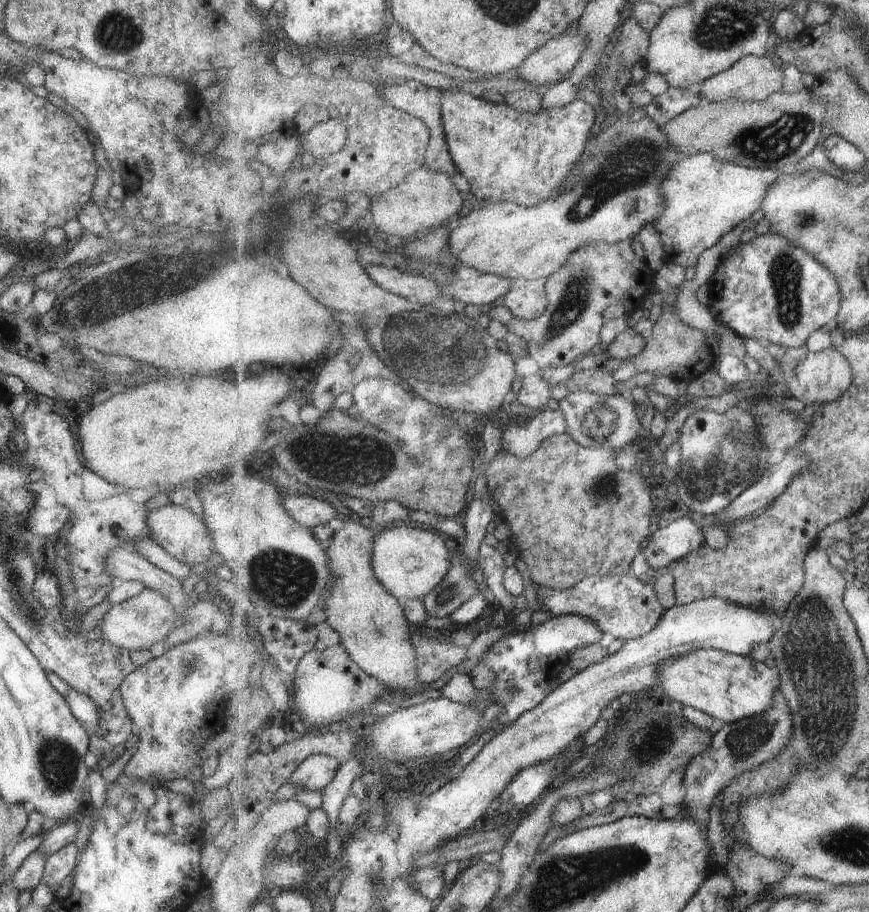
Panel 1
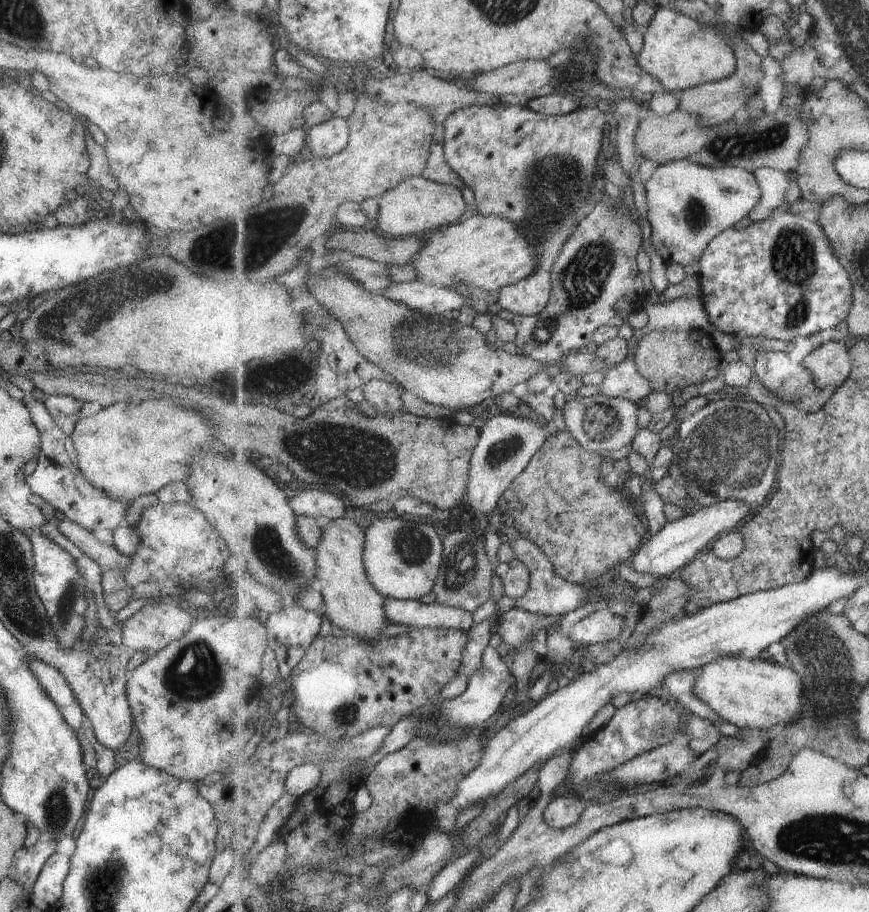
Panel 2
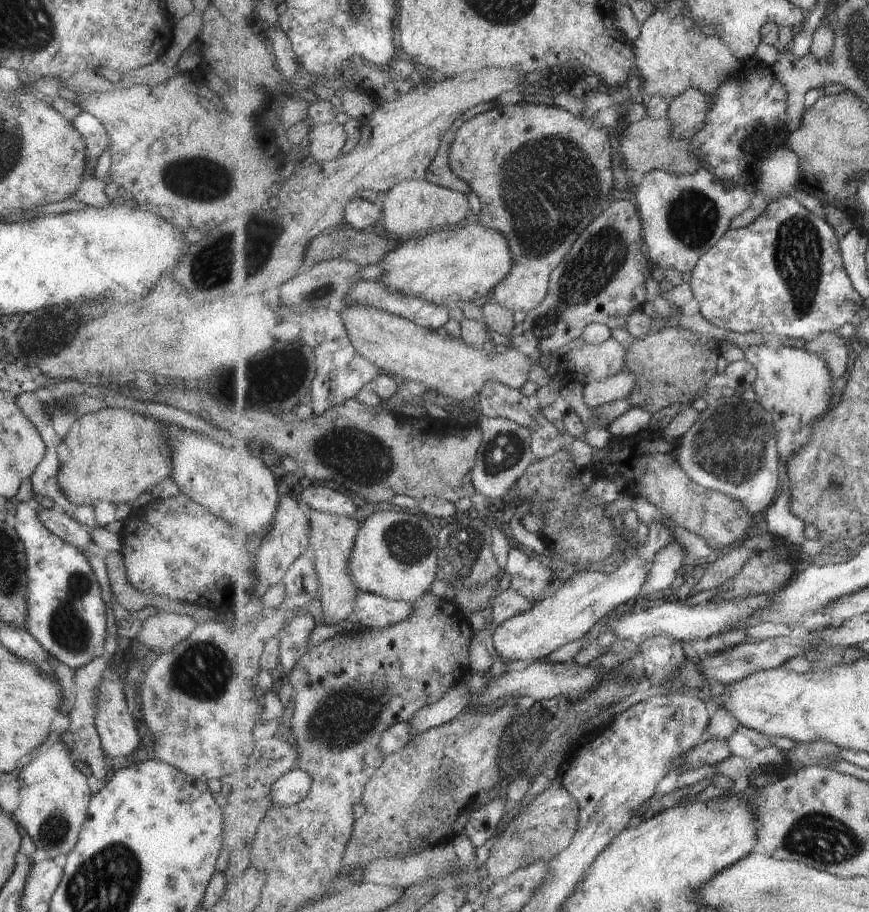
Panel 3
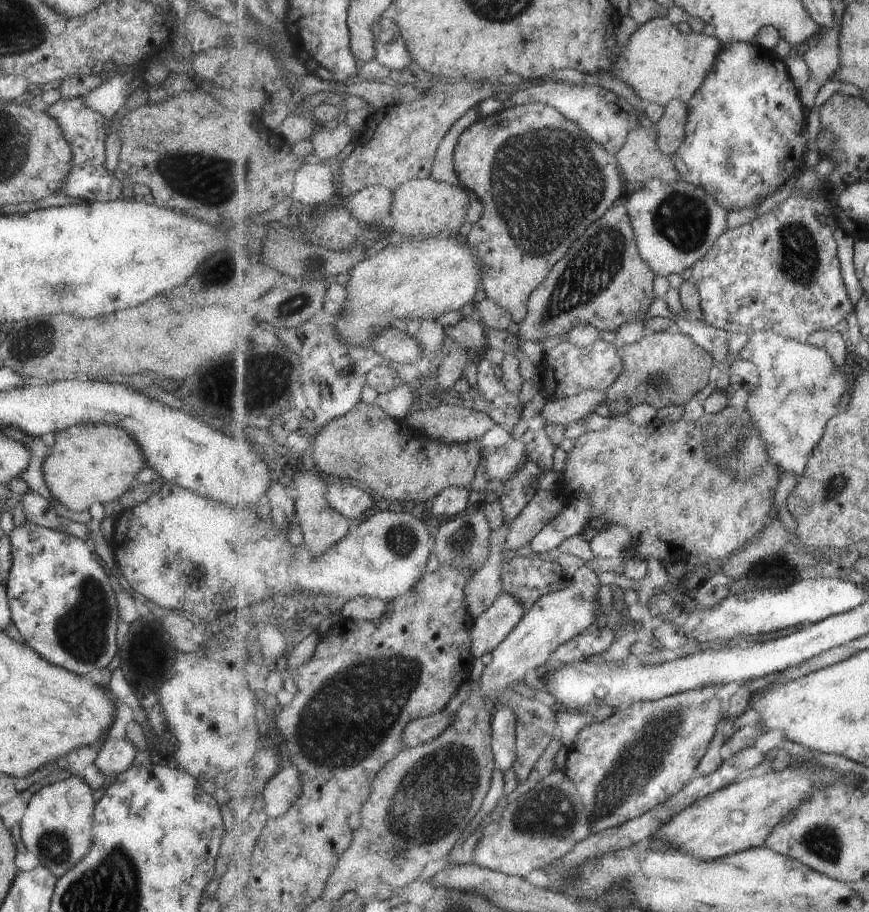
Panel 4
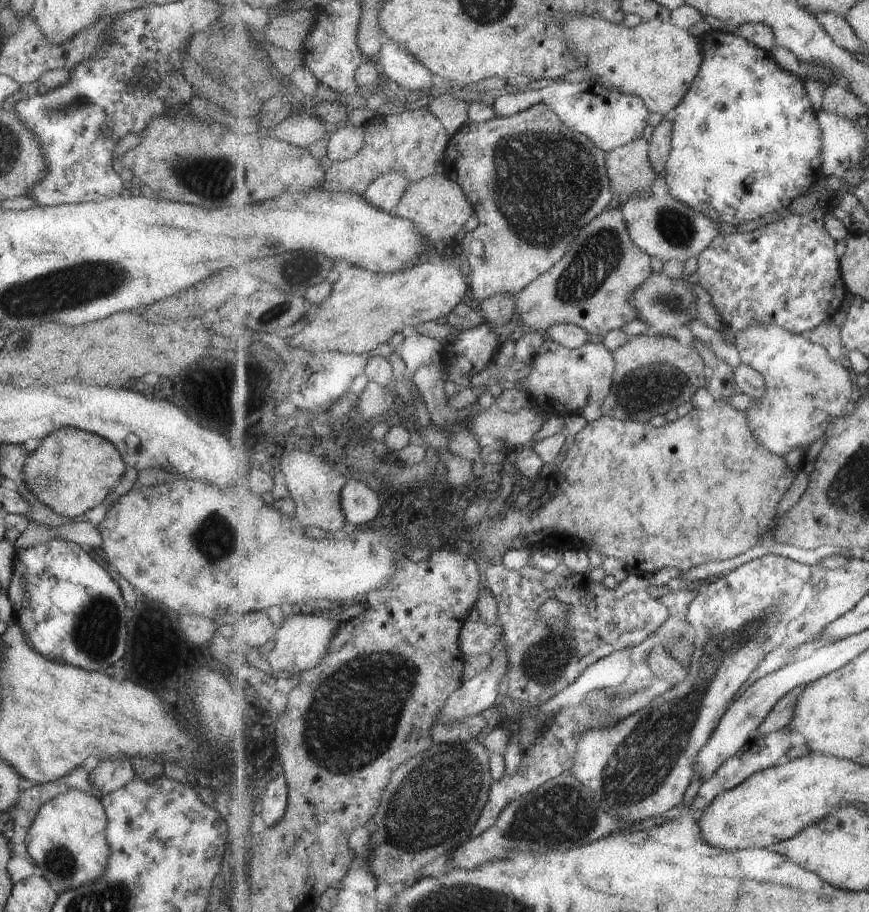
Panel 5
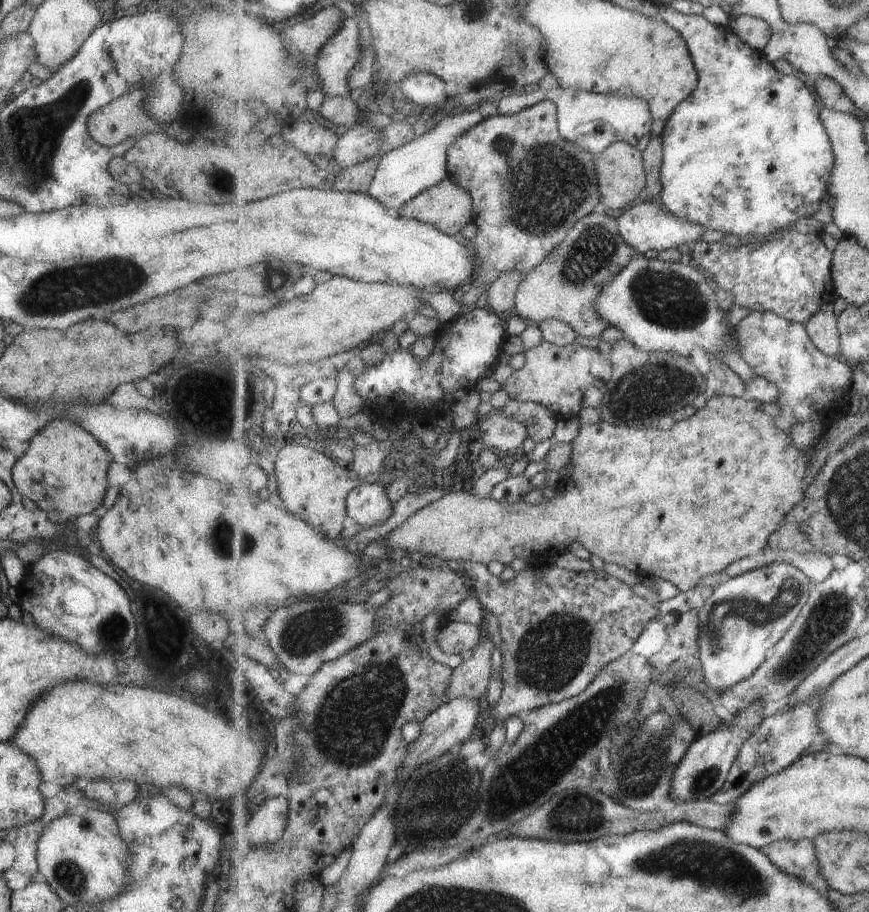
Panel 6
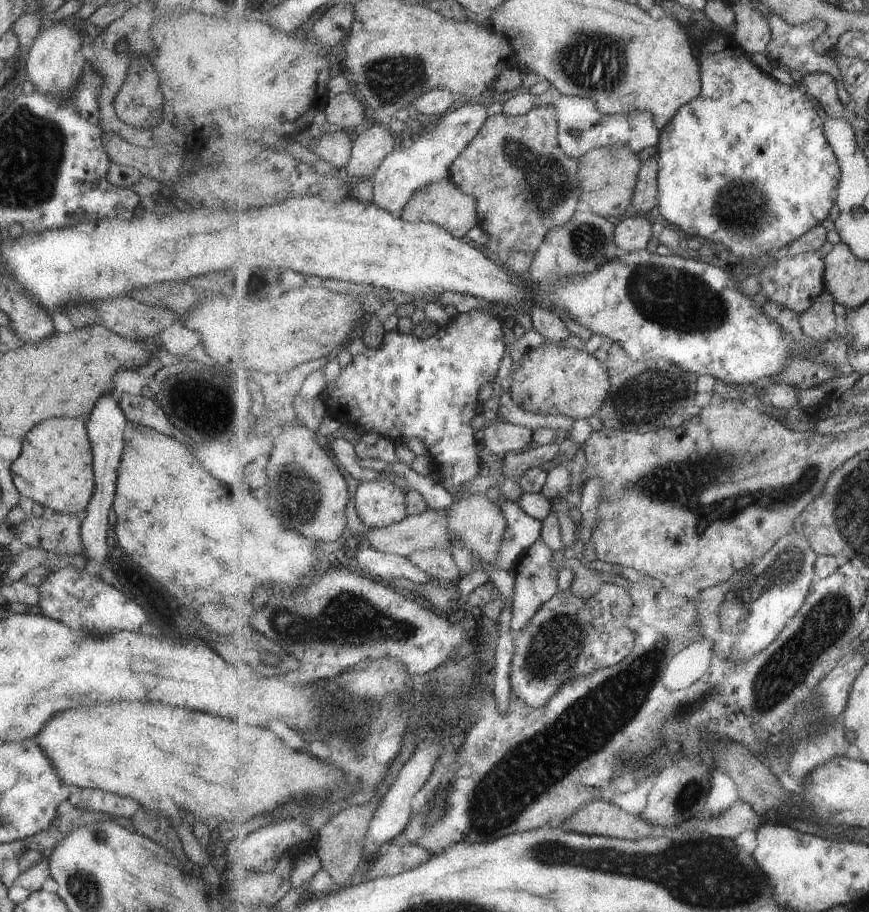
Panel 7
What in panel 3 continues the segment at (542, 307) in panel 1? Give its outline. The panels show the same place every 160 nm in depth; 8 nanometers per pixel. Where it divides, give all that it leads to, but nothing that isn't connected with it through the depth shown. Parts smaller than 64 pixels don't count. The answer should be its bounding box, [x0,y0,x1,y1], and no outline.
[449,103,613,314]

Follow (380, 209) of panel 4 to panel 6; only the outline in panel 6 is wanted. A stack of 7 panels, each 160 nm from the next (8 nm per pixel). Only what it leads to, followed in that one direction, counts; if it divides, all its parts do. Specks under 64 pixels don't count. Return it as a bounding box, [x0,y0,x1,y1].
[367,108,485,212]

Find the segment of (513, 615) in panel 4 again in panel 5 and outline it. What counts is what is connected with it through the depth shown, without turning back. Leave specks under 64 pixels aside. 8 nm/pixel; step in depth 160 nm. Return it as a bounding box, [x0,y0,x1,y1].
[460,620,505,655]

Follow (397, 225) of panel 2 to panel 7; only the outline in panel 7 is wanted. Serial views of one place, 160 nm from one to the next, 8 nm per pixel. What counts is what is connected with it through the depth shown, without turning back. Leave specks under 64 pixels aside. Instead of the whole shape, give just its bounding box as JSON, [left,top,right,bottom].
[401,178,478,238]

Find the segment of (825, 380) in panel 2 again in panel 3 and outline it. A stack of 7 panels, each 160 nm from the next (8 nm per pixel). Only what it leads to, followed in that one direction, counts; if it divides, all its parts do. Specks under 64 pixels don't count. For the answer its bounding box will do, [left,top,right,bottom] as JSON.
[805,331,849,378]

